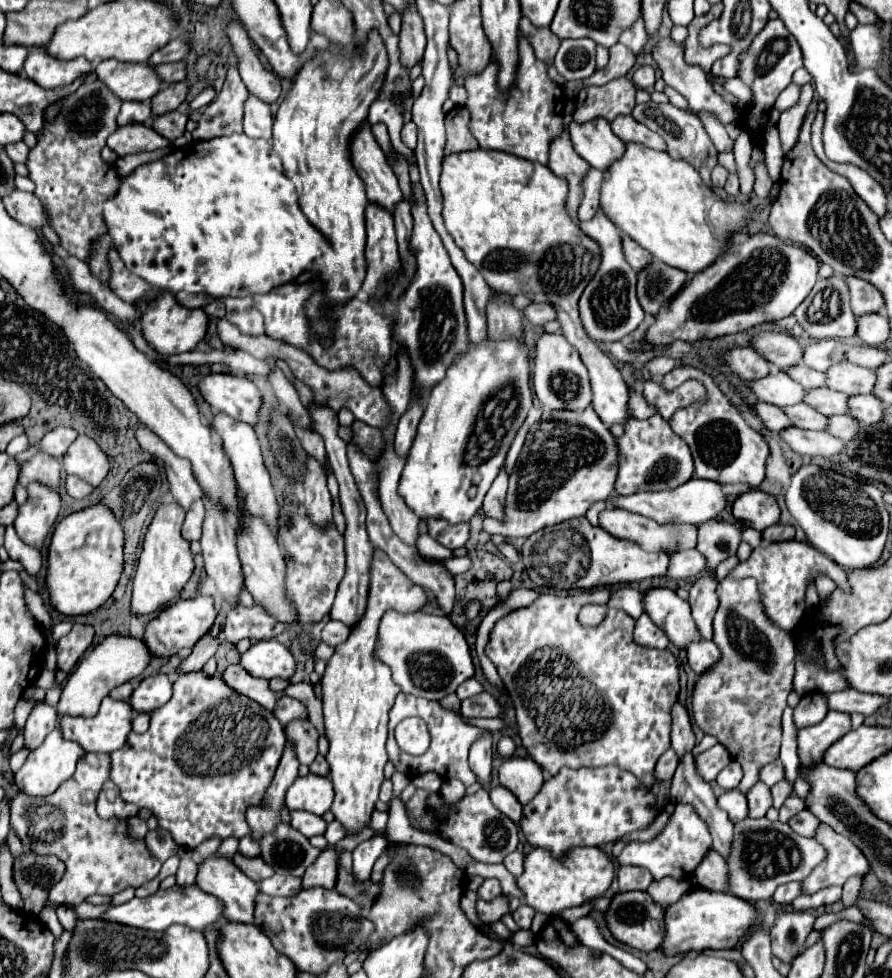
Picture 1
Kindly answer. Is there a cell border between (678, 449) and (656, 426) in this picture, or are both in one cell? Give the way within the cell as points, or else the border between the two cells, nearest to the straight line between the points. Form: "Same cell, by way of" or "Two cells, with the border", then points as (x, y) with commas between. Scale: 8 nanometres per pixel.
Same cell, by way of (658, 447)

